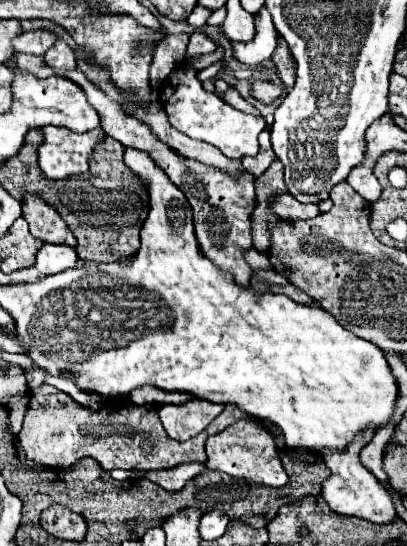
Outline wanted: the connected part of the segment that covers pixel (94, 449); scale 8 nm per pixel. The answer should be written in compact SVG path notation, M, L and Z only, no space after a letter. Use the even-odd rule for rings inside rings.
M45 384L41 390L31 392L29 410L17 440L21 436L21 448L27 458L45 468L67 468L89 456L97 460L103 470L165 470L185 462L205 462L205 440L211 434L223 432L241 418L247 418L243 410L237 410L237 406L225 406L225 410L201 434L187 442L177 442L165 434L155 406L133 406L127 398L117 398L107 400L99 412L93 412L77 404L65 392Z

